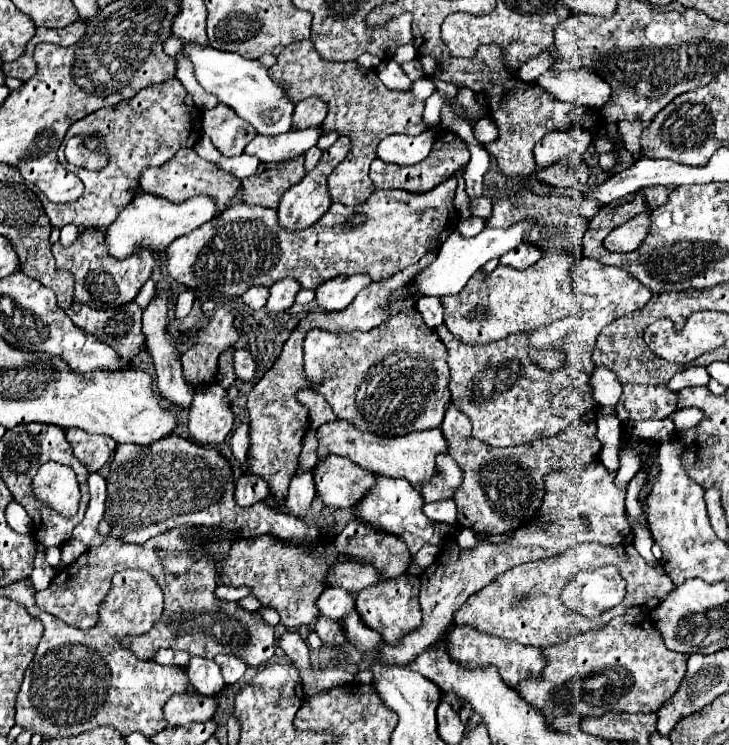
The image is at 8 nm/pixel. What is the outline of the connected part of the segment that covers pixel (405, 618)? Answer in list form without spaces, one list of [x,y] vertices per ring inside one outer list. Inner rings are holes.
[[[402,574],[398,578],[392,578],[384,584],[378,584],[376,588],[366,588],[356,596],[356,612],[360,620],[372,630],[376,630],[386,642],[396,644],[400,636],[412,632],[418,628],[422,622],[422,612],[418,604],[418,590],[420,590],[420,580],[418,576],[412,574]]]

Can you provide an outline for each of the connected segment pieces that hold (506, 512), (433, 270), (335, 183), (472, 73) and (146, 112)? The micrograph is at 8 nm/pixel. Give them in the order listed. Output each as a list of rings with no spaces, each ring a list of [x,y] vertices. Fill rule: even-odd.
[[[454,402],[448,404],[446,416],[440,424],[446,438],[450,456],[462,468],[462,484],[454,494],[458,506],[458,526],[472,528],[476,534],[486,536],[498,544],[504,536],[516,532],[518,528],[532,522],[542,506],[544,496],[544,476],[548,472],[584,468],[588,462],[596,460],[602,444],[596,438],[596,430],[562,430],[556,438],[534,440],[524,446],[492,448],[470,436],[470,420],[458,410]]]
[[[524,220],[510,228],[484,228],[474,238],[464,238],[458,230],[450,232],[446,242],[442,242],[436,260],[432,264],[428,264],[418,276],[414,276],[414,280],[410,284],[406,284],[402,290],[394,292],[392,300],[410,300],[410,298],[420,298],[420,296],[450,296],[450,294],[460,292],[476,270],[480,270],[488,260],[500,258],[506,252],[514,250],[530,228],[532,228],[532,220]]]
[[[312,40],[292,42],[290,46],[286,46],[278,56],[278,64],[270,68],[270,76],[288,88],[292,102],[304,100],[308,96],[322,98],[328,106],[326,132],[336,130],[338,134],[350,136],[352,148],[346,160],[340,162],[328,178],[332,200],[344,206],[362,204],[376,190],[368,176],[368,170],[372,160],[376,158],[376,146],[380,140],[384,140],[390,134],[418,136],[428,128],[422,118],[424,102],[416,100],[412,92],[388,90],[376,76],[376,70],[362,68],[356,60],[352,62],[322,60]]]
[[[490,44],[480,48],[472,60],[460,60],[460,58],[448,58],[446,62],[440,62],[434,70],[434,76],[442,82],[454,84],[456,88],[470,88],[472,92],[486,92],[488,94],[488,106],[492,120],[496,122],[500,136],[498,140],[486,144],[484,148],[488,154],[492,154],[502,170],[502,174],[514,178],[528,178],[534,172],[534,144],[544,138],[544,132],[548,128],[570,128],[578,120],[582,126],[594,126],[602,124],[598,110],[586,110],[576,108],[574,104],[564,104],[558,100],[552,100],[540,86],[526,84],[514,76],[514,72],[508,72],[506,68],[500,68],[500,48],[492,48]],[[482,64],[482,68],[480,68]],[[488,66],[488,70],[484,68]]]
[[[178,78],[156,84],[150,88],[140,90],[132,100],[126,100],[124,104],[118,104],[114,108],[102,108],[98,112],[88,114],[80,122],[72,124],[67,131],[64,141],[58,149],[58,160],[68,170],[74,172],[84,182],[82,196],[72,204],[62,204],[58,212],[52,212],[52,202],[38,192],[38,198],[52,222],[52,226],[84,226],[84,228],[106,228],[110,226],[116,216],[132,202],[132,192],[138,188],[140,172],[150,166],[162,166],[166,160],[170,160],[180,148],[194,146],[196,140],[202,136],[200,128],[202,112],[196,108],[192,96],[186,92],[182,82]],[[72,136],[104,136],[106,150],[110,154],[110,162],[100,172],[88,172],[84,168],[70,166],[66,162],[64,150],[66,142]]]

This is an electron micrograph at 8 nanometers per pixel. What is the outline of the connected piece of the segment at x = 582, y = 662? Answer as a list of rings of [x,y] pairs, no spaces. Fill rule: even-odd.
[[[646,614],[638,616],[618,616],[612,618],[608,624],[602,624],[600,628],[592,628],[586,634],[572,636],[570,640],[556,644],[552,648],[544,648],[544,654],[548,656],[548,666],[542,672],[540,680],[524,680],[520,684],[522,698],[544,712],[546,718],[560,716],[564,712],[580,712],[582,716],[602,716],[604,712],[656,712],[668,696],[676,692],[680,686],[684,674],[686,674],[686,660],[688,654],[672,652],[664,646],[660,632],[652,628],[652,620],[646,618]]]

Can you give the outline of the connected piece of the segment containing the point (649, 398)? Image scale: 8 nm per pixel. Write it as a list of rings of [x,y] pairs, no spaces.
[[[667,384],[623,386],[620,402],[616,404],[618,418],[650,420],[668,418],[678,408],[678,392],[668,390]]]

